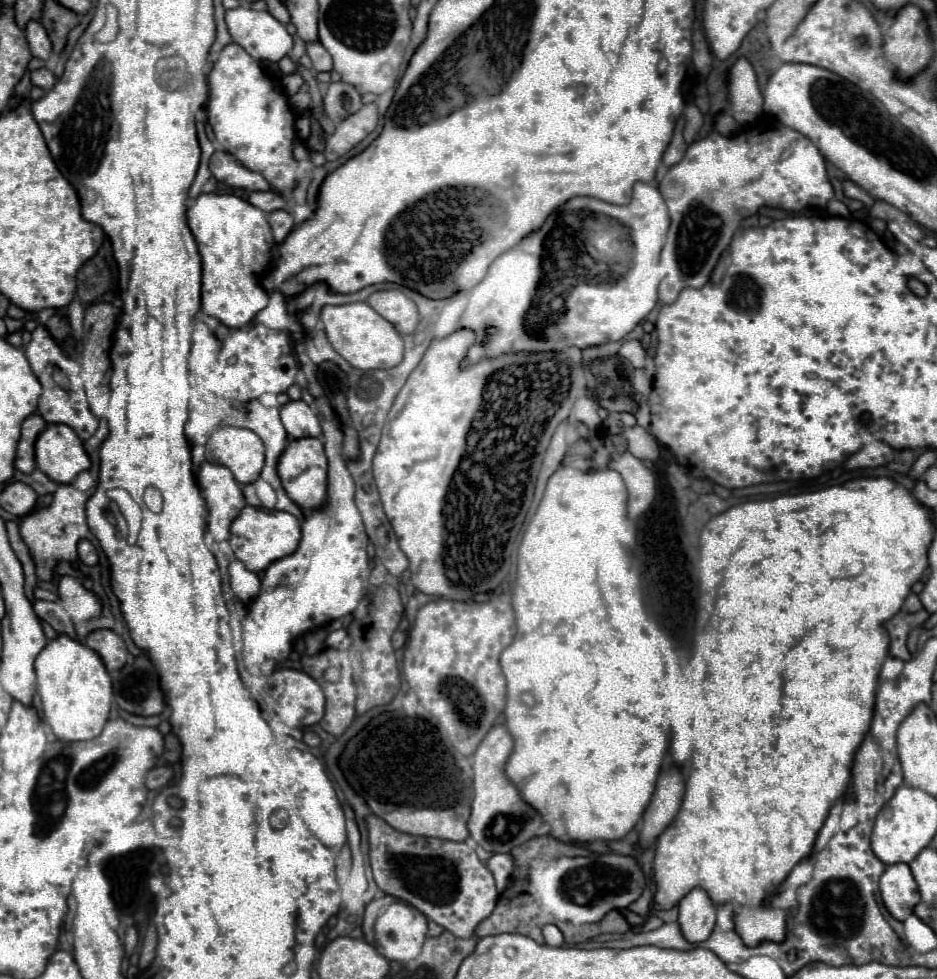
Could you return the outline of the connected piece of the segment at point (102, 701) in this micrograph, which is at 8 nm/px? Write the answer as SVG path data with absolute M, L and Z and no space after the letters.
M58 636L38 654L34 670L44 718L54 736L64 742L96 738L102 732L112 706L112 678L98 654L70 636Z

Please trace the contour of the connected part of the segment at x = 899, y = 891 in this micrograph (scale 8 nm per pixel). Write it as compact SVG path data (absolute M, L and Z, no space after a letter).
M908 864L886 866L880 878L880 894L884 906L896 920L906 920L912 914L914 906L920 902L920 894Z

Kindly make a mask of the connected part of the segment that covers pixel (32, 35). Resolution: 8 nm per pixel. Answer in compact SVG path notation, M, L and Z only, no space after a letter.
M28 22L26 38L28 38L28 46L32 50L32 56L42 58L42 60L46 60L50 56L52 42L50 42L50 38L40 22Z

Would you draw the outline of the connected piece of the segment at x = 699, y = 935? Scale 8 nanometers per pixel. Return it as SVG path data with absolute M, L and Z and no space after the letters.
M694 888L690 890L680 902L680 916L678 924L682 928L682 934L688 942L704 942L714 926L716 926L716 910L714 902L710 900L708 892L704 888Z

